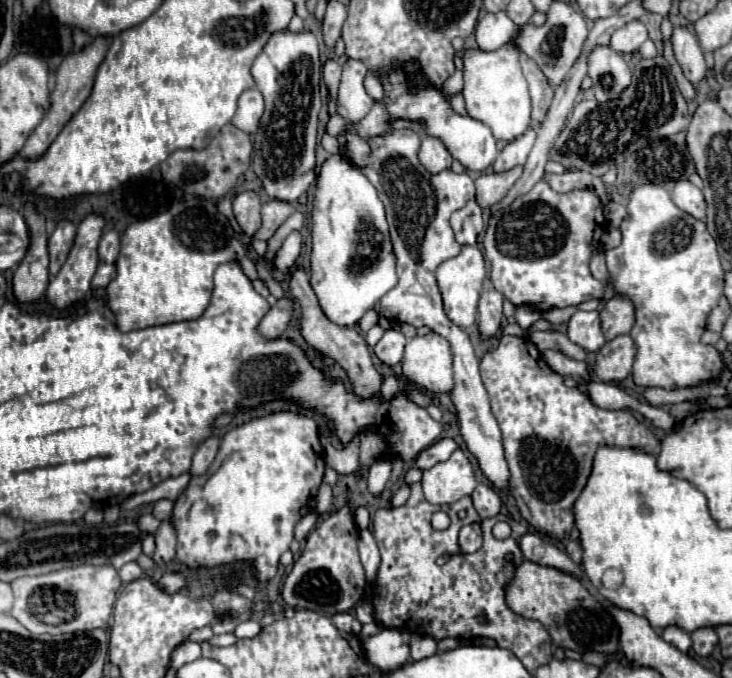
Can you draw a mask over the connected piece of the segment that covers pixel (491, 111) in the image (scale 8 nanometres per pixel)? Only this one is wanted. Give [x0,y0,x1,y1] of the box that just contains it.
[463,47,531,141]

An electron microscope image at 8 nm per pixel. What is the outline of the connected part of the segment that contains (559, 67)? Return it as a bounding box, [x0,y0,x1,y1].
[517,1,587,91]

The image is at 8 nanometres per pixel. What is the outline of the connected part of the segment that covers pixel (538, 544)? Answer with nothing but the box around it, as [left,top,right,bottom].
[519,533,583,581]

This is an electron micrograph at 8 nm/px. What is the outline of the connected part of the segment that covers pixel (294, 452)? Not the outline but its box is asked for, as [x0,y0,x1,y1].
[171,411,325,581]

